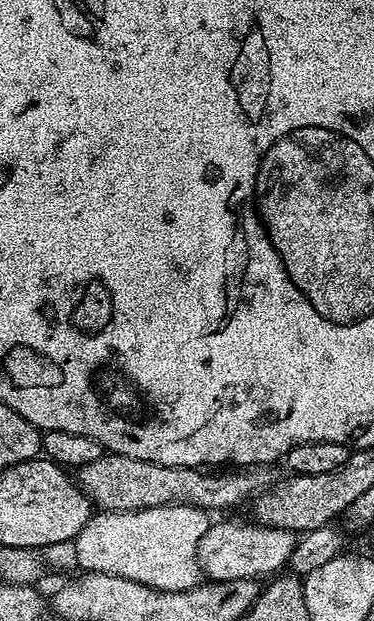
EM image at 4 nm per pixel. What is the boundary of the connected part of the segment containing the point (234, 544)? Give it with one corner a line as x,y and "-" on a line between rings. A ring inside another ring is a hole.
221,521
217,525
216,522
210,524
203,539
199,539
197,558
201,564
202,574
210,582
230,581
244,577
261,579
264,578
264,573
273,575
288,566
289,556
297,542
294,533
256,523
248,524
240,525
237,521

